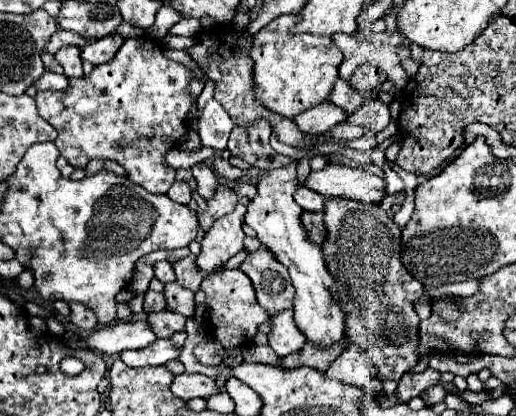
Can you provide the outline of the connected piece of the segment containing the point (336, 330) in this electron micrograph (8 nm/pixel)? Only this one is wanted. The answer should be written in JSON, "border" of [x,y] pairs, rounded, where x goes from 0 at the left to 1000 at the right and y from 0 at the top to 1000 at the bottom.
{"border":[[[566,389],[558,404],[523,409],[516,423],[500,438],[500,471],[481,490],[477,510],[477,538],[496,553],[500,572],[531,606],[531,615],[558,639],[566,683],[574,692],[570,712],[570,779],[597,822],[605,822],[616,837],[640,837],[667,808],[667,745],[655,726],[651,678],[647,663],[636,654],[624,601],[597,582],[593,558],[581,534],[585,500],[570,486],[566,466],[578,452],[574,433],[574,389]]]}

